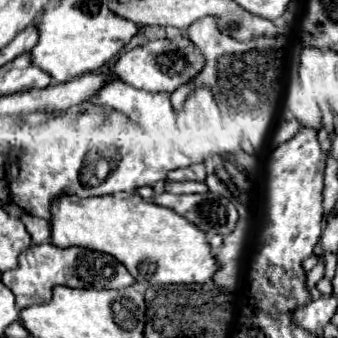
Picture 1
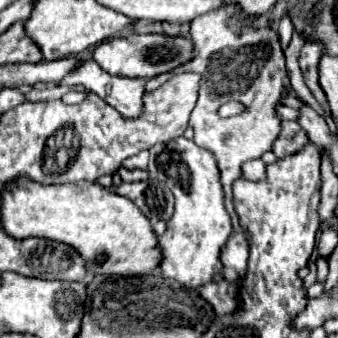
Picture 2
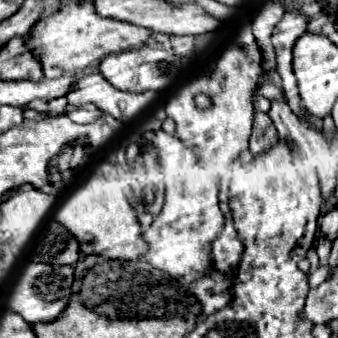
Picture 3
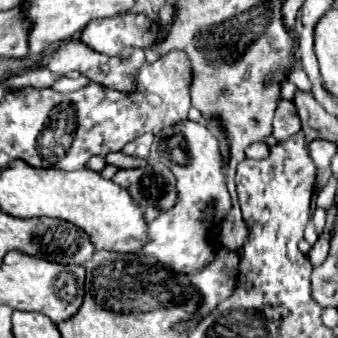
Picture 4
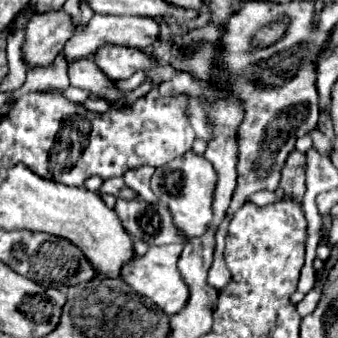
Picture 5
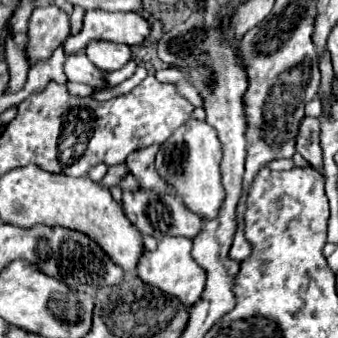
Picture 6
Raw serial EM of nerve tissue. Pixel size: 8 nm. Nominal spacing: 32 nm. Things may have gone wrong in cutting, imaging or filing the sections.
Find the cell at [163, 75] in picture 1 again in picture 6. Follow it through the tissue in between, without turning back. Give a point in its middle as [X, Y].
[106, 56]

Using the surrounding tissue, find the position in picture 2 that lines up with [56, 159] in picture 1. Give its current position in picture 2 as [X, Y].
[20, 141]

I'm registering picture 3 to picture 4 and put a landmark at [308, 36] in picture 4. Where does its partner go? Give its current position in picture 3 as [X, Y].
[286, 53]

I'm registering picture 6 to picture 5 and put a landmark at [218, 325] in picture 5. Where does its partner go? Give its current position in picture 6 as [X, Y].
[244, 298]

